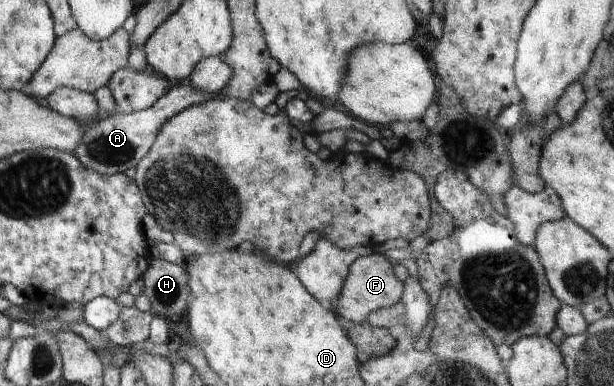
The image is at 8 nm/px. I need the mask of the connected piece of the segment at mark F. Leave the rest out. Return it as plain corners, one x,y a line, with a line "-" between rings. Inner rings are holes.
373,252
351,263
340,295
334,301
338,315
342,315
344,319
354,321
356,324
363,324
373,311
400,302
403,294
403,282
398,280
394,274
393,266
394,262
388,260
384,254

